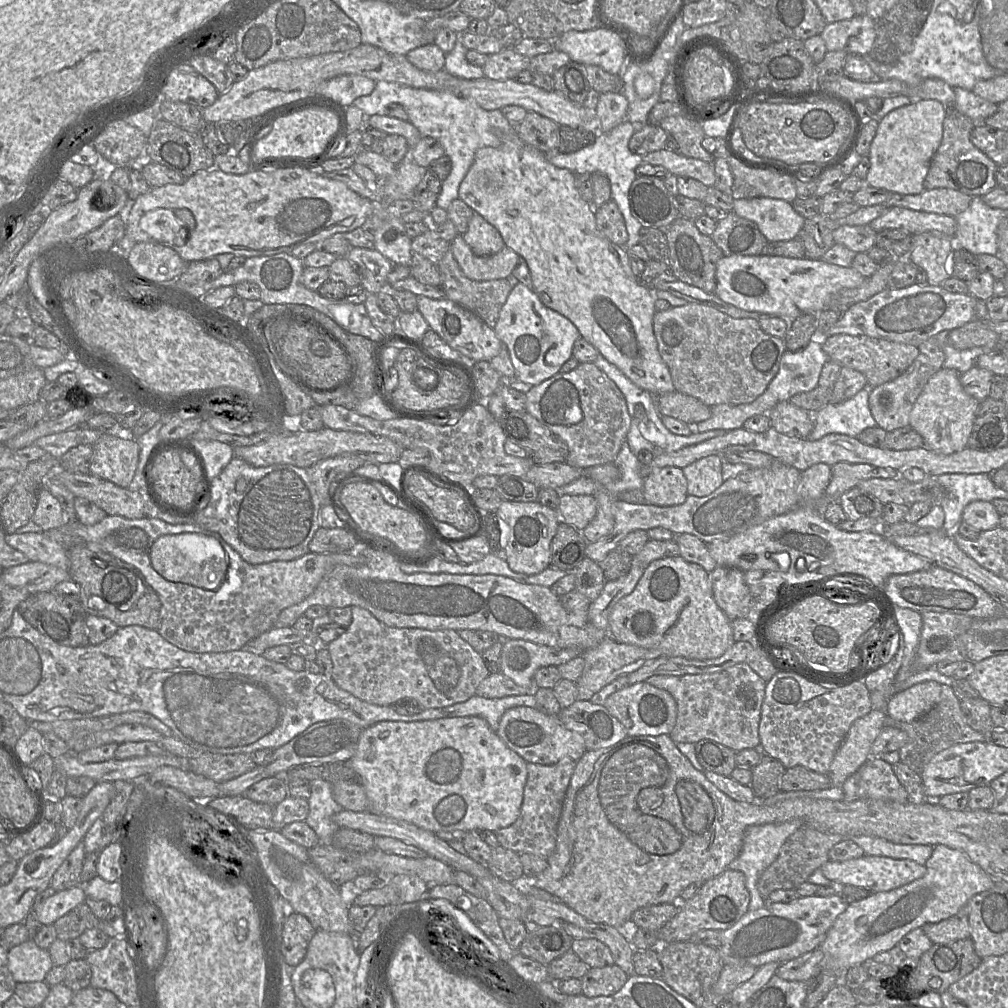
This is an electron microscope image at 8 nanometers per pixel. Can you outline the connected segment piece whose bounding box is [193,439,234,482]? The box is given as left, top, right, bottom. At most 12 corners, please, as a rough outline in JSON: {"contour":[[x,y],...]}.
{"contour":[[193,439],[210,482],[234,457],[220,441]]}

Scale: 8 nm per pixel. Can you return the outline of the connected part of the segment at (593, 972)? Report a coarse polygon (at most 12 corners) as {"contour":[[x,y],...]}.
{"contour":[[617,965],[590,968],[582,995],[617,993],[628,975]]}

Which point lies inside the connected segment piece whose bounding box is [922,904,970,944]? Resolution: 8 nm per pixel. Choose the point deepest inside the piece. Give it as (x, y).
(956, 927)

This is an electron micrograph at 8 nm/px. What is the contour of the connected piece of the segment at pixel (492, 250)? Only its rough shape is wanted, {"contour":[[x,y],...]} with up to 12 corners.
{"contour":[[473,214],[462,235],[477,256],[505,247],[499,231]]}

